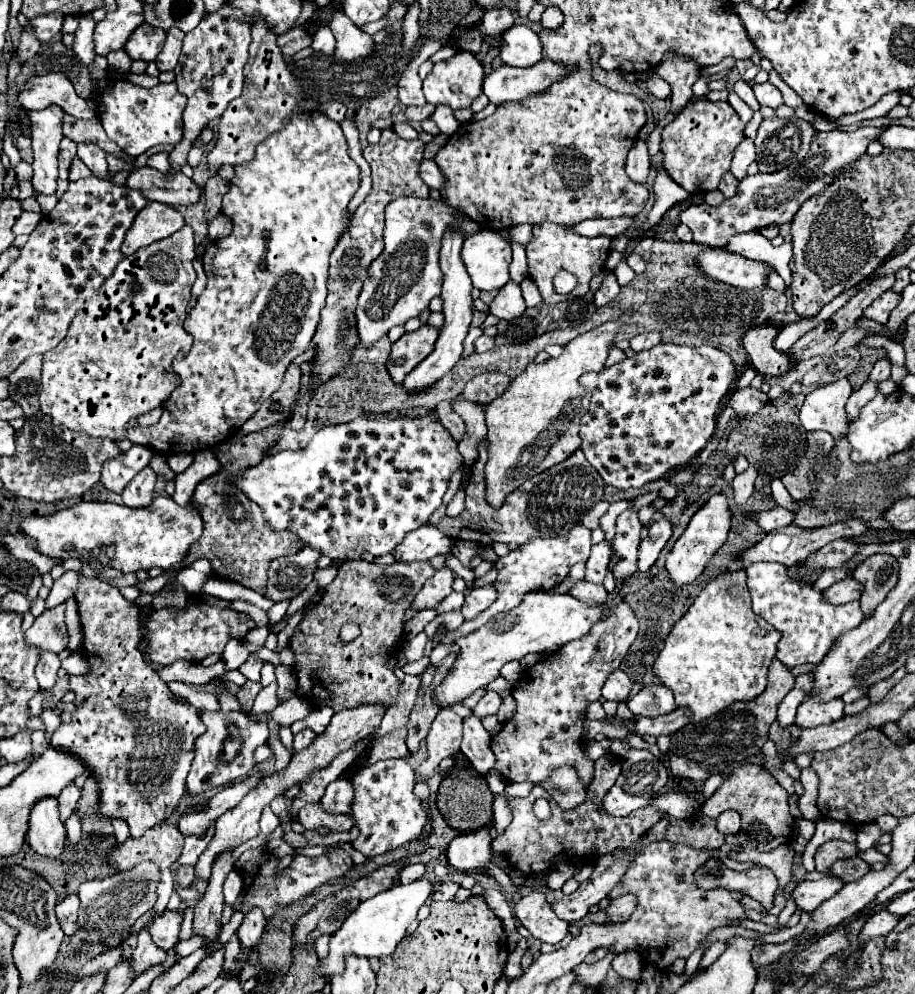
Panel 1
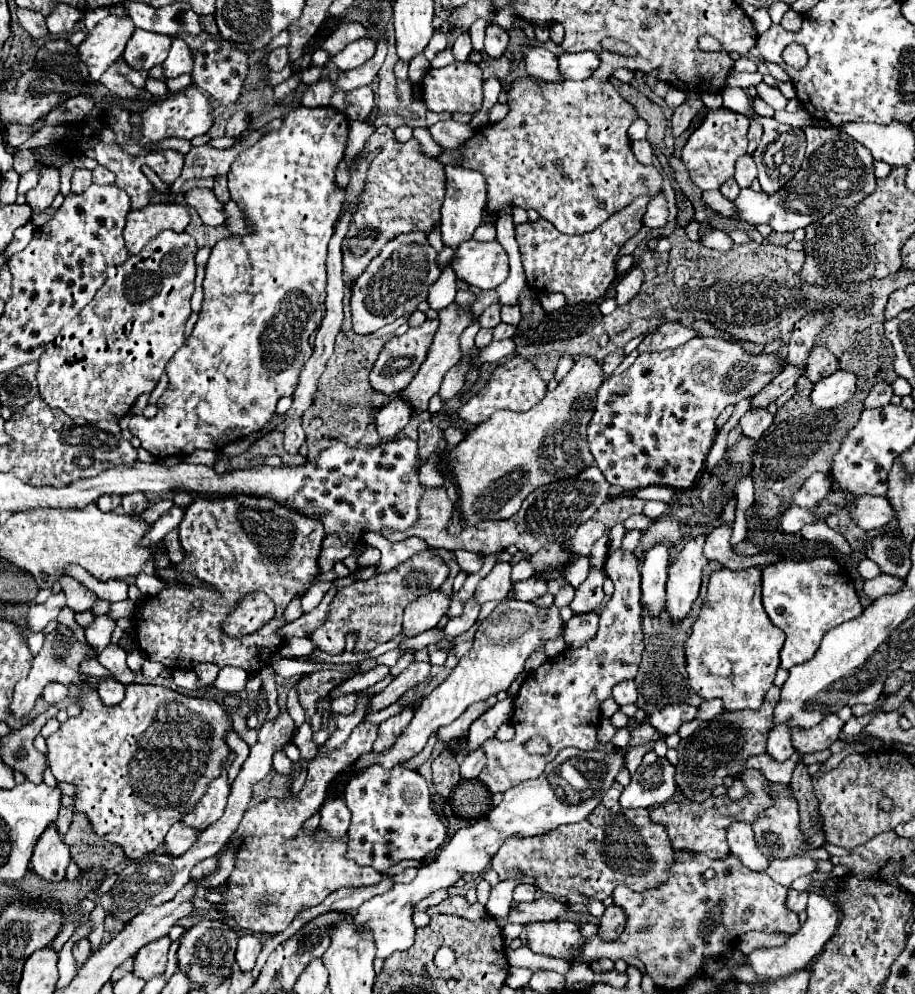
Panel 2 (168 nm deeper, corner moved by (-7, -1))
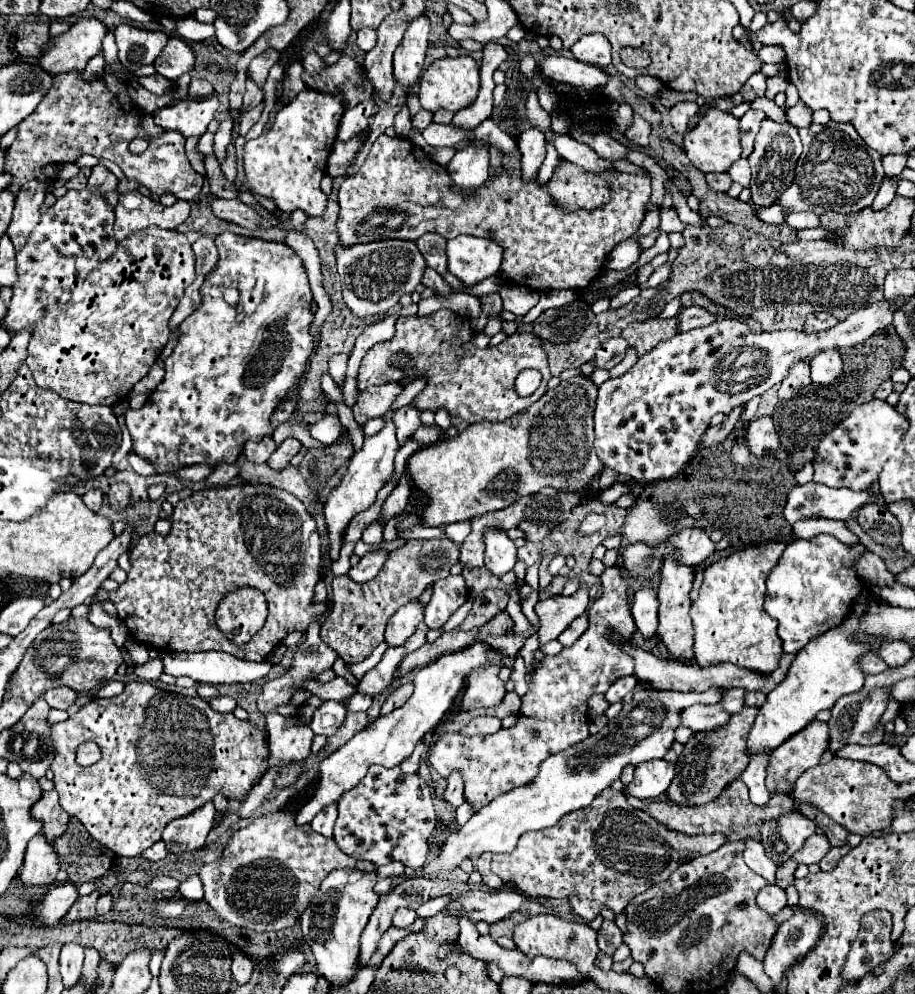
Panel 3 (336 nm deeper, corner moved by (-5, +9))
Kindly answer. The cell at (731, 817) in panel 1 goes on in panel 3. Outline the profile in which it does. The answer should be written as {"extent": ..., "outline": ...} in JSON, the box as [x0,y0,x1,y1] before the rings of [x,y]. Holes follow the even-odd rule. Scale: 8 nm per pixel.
{"extent":[742,837,776,883],"outline":[[[746,837],[742,841],[744,841],[744,861],[752,867],[752,871],[760,873],[770,883],[776,883],[776,863],[766,855],[762,843],[752,837]]]}

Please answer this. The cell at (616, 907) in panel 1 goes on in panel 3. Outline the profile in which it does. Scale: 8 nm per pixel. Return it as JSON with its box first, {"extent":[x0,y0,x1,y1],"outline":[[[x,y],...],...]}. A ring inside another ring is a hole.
{"extent":[598,919,622,955],"outline":[[[604,919],[602,927],[598,931],[598,947],[600,947],[600,951],[612,955],[620,943],[622,943],[622,931],[614,923],[614,919]]]}

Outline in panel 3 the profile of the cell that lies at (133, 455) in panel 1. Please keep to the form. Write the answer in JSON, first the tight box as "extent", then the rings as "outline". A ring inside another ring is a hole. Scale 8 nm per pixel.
{"extent":[82,489,104,511],"outline":[[[92,489],[92,491],[84,493],[82,499],[84,499],[84,503],[86,503],[88,507],[92,507],[94,511],[98,511],[100,505],[102,505],[102,501],[104,501],[104,493],[102,493],[100,489]]]}

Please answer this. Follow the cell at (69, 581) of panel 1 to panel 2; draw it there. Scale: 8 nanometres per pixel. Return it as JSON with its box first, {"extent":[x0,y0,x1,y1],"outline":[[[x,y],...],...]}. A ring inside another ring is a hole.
{"extent":[26,593,66,631],"outline":[[[54,593],[50,599],[42,605],[32,603],[26,615],[26,629],[28,631],[44,631],[44,627],[58,617],[60,609],[66,605],[66,595],[64,593]]]}

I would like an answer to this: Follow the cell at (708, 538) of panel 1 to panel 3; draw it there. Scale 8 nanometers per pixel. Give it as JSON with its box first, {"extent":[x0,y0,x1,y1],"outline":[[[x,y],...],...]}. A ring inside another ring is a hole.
{"extent":[658,555,694,659],"outline":[[[674,555],[666,557],[664,567],[660,571],[660,585],[658,585],[658,599],[660,599],[658,635],[674,657],[692,659],[692,623],[688,617],[688,611],[692,607],[692,599],[690,599],[692,581],[694,581],[694,569],[690,565],[680,563]]]}

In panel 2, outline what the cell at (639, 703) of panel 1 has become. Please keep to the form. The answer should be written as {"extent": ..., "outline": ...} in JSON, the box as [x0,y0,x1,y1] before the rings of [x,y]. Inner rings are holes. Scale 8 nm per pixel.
{"extent":[648,703,696,735],"outline":[[[678,703],[678,705],[668,705],[668,707],[658,707],[652,715],[648,715],[650,723],[662,731],[664,735],[678,733],[682,723],[692,721],[696,715],[696,707],[688,703]]]}

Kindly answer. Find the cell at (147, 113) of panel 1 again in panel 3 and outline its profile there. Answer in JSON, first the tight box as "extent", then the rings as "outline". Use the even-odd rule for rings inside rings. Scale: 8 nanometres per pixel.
{"extent":[154,93,218,137],"outline":[[[212,93],[202,99],[178,99],[154,113],[154,123],[170,129],[180,131],[184,137],[190,135],[204,135],[208,123],[214,119],[218,111],[218,97]]]}

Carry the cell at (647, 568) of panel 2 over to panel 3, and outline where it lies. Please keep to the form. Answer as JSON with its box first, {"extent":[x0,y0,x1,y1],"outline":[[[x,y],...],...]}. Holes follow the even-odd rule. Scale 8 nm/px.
{"extent":[632,583,658,637],"outline":[[[646,583],[646,587],[640,587],[634,593],[632,603],[632,617],[636,621],[636,629],[644,637],[652,637],[658,629],[658,591],[652,587],[652,583]]]}

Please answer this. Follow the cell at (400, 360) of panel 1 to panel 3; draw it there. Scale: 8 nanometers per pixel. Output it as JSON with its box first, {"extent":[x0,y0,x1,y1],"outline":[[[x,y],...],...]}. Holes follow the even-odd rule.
{"extent":[358,309,550,423],"outline":[[[440,309],[434,313],[434,317],[400,317],[396,321],[394,337],[390,341],[376,343],[362,359],[358,387],[366,389],[370,385],[416,379],[426,373],[428,385],[420,393],[420,401],[414,401],[414,405],[420,411],[436,411],[438,407],[446,407],[450,415],[468,423],[484,419],[504,421],[514,413],[528,409],[542,397],[550,371],[540,337],[534,333],[514,333],[494,349],[476,349],[470,343],[470,337],[470,319],[450,309]],[[524,369],[536,369],[542,373],[542,383],[530,397],[520,397],[514,391],[514,381]]]}

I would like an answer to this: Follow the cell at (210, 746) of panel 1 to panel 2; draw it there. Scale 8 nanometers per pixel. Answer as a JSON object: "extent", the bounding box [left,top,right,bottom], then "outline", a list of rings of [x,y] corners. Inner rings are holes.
{"extent":[182,753,234,831],"outline":[[[230,753],[230,757],[226,759],[226,769],[224,769],[222,777],[214,779],[208,785],[208,791],[200,799],[196,809],[190,811],[186,817],[182,817],[182,823],[186,827],[192,827],[196,831],[204,831],[206,827],[210,827],[210,823],[216,823],[222,817],[222,811],[226,809],[226,797],[230,795],[230,785],[228,785],[226,773],[228,773],[228,767],[232,761],[234,761],[234,753]]]}

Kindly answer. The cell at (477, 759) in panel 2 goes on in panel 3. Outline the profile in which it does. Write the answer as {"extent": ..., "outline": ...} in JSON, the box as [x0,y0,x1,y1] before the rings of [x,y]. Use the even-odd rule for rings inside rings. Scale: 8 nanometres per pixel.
{"extent":[444,771,464,809],"outline":[[[454,771],[454,773],[448,777],[448,787],[446,787],[444,799],[446,799],[454,809],[464,803],[464,781],[462,781],[460,771]]]}

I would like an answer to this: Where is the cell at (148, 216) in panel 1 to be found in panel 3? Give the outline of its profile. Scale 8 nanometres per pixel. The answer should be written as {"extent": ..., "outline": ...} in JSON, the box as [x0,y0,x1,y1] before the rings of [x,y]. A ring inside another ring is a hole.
{"extent":[114,191,190,241],"outline":[[[140,191],[120,193],[120,201],[114,207],[114,237],[122,241],[128,235],[142,231],[150,225],[158,225],[162,229],[176,229],[180,223],[186,221],[188,213],[190,205],[186,201],[176,201],[174,205],[166,207],[152,197],[142,195]]]}

